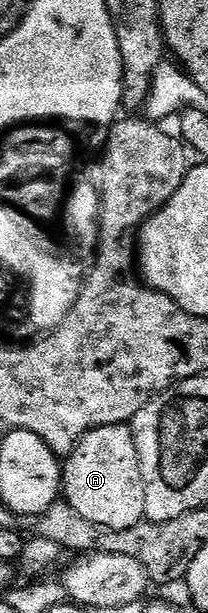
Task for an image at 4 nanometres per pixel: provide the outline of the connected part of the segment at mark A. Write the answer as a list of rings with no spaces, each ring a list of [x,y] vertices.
[[[119,423],[88,431],[62,463],[63,498],[86,521],[111,531],[130,529],[144,519],[144,478],[131,426]]]

